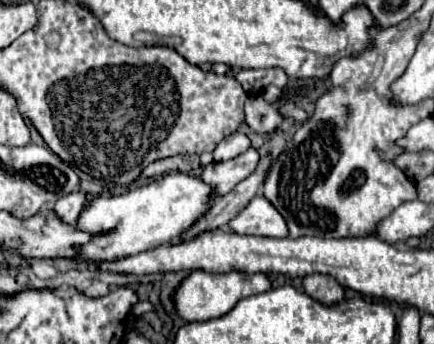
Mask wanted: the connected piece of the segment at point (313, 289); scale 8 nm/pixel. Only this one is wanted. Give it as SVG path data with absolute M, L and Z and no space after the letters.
M321 273L307 275L303 279L303 289L307 295L311 295L315 301L323 305L335 305L343 299L343 287L331 275L321 275Z

